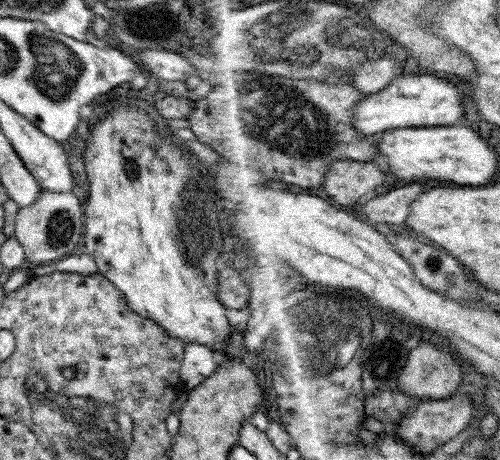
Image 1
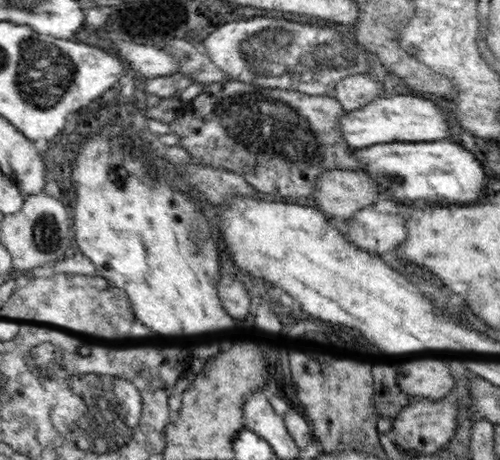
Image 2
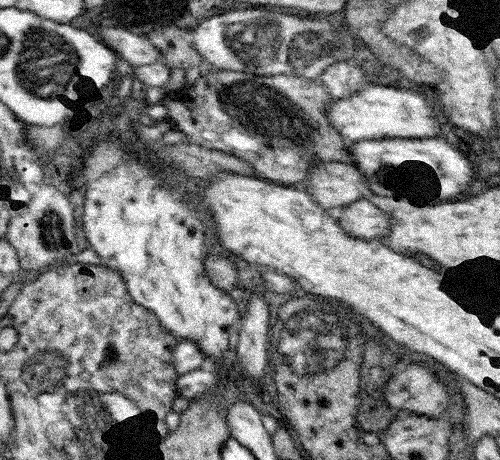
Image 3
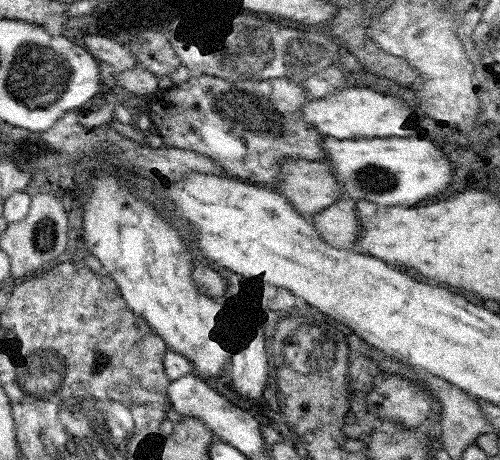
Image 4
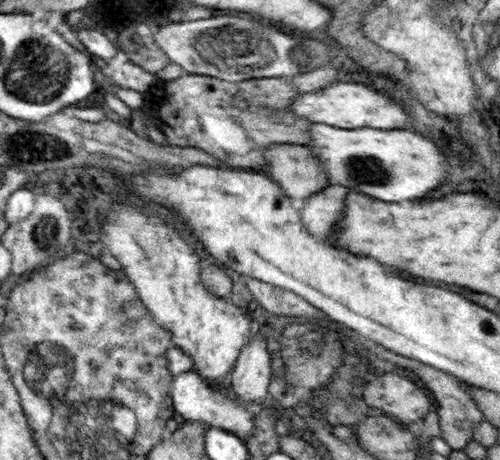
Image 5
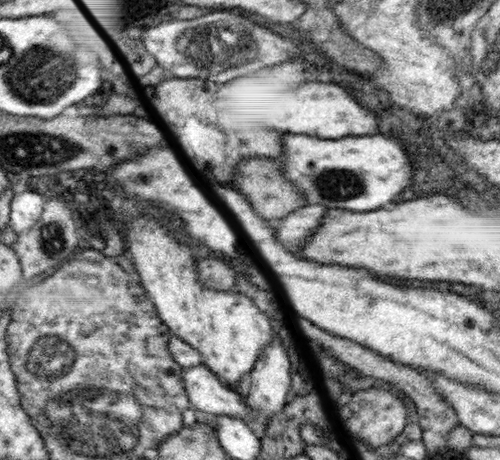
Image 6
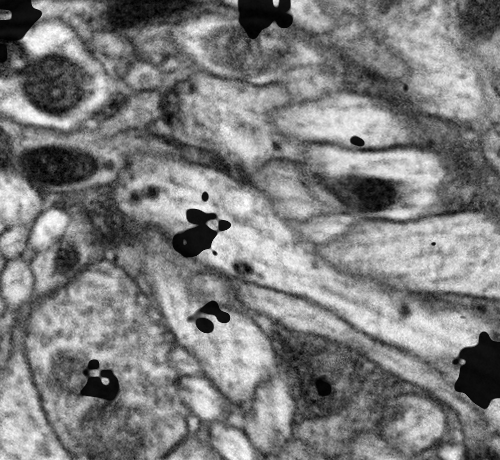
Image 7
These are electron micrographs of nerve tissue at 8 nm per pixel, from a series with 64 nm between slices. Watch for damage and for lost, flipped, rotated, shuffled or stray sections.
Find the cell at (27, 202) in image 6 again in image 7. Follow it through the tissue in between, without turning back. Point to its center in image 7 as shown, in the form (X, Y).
(52, 227)

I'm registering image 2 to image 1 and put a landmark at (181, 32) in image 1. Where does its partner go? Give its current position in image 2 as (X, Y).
(186, 28)

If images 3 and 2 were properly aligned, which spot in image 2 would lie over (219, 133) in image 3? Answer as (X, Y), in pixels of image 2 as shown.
(208, 145)

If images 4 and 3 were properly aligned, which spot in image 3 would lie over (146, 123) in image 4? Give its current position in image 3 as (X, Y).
(153, 116)

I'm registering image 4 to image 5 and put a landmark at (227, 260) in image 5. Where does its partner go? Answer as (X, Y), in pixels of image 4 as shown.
(213, 262)

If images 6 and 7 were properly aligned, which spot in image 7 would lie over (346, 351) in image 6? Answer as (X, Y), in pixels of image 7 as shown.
(386, 355)

